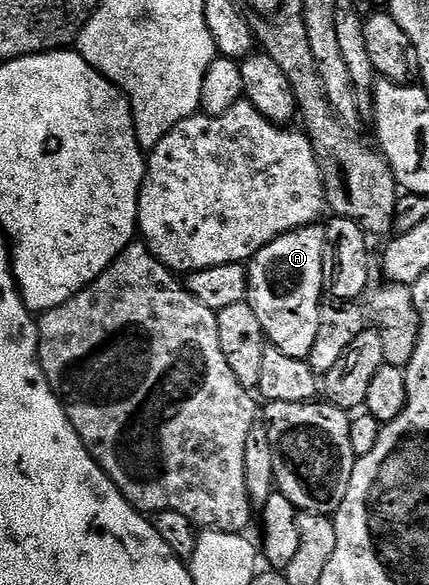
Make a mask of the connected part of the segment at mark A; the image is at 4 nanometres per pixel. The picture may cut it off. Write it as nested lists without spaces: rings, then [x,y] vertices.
[[[315,223],[282,234],[255,252],[246,267],[246,303],[258,314],[267,343],[282,350],[282,354],[290,354],[290,358],[307,360],[314,338],[318,338],[320,306],[325,295],[324,228]]]

